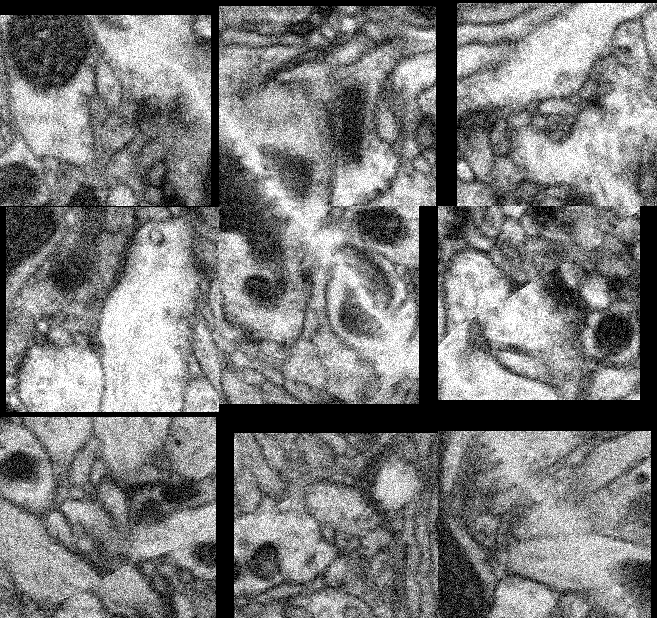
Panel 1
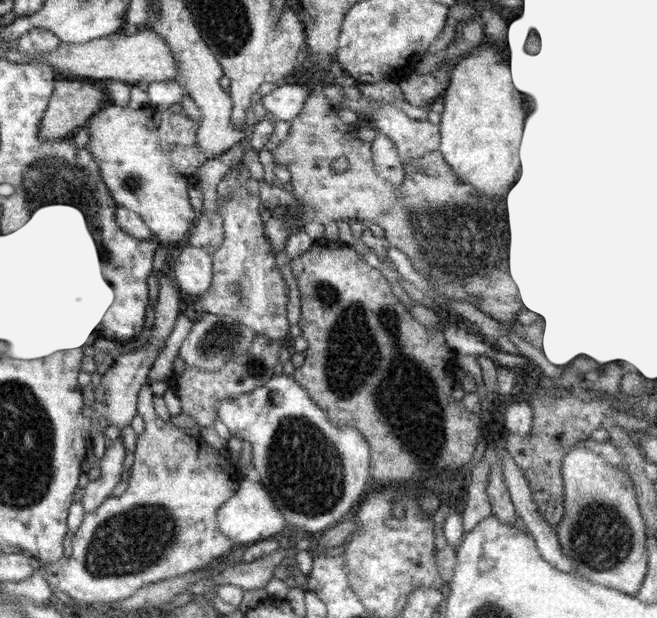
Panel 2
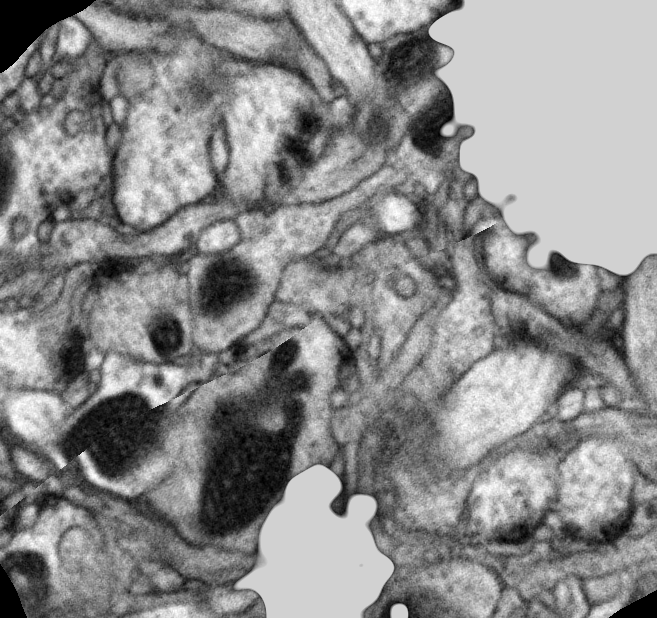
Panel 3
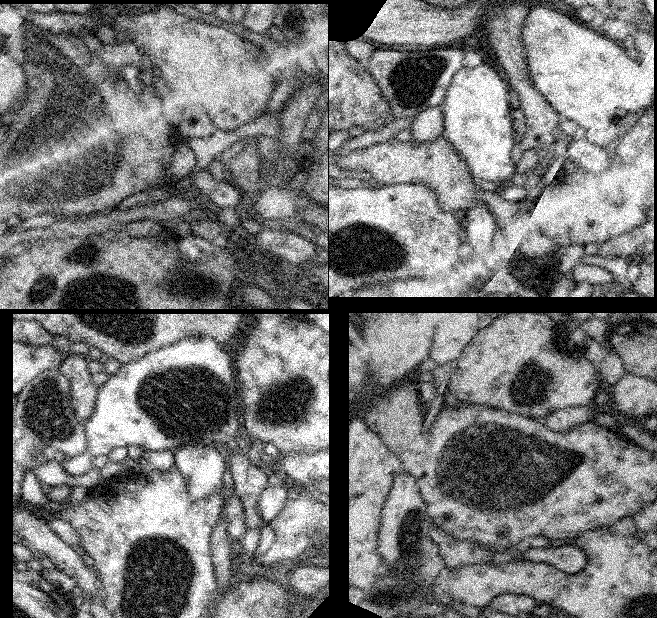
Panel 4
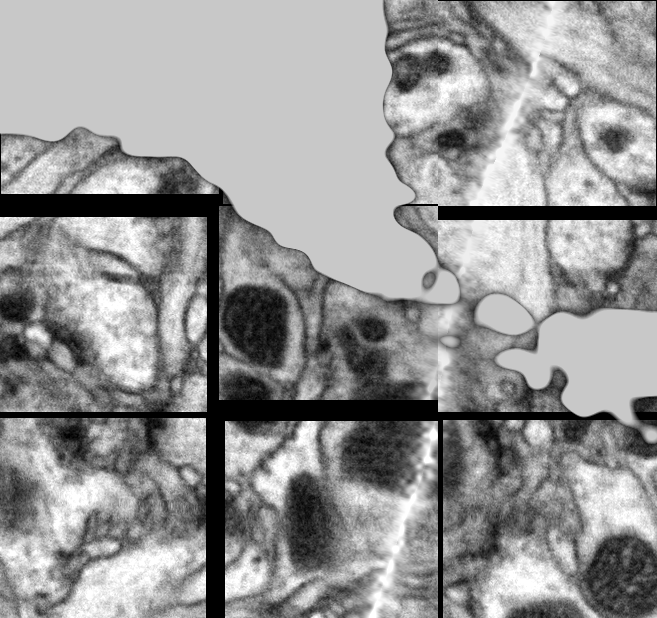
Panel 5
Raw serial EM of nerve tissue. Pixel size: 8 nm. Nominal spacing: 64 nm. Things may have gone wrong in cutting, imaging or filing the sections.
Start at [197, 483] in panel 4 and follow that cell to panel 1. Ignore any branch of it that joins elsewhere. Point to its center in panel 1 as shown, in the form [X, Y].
[411, 75]

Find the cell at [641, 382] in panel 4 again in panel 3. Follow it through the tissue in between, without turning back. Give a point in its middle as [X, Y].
[222, 236]

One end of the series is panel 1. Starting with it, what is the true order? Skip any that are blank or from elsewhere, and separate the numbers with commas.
1, 5, 3, 2, 4

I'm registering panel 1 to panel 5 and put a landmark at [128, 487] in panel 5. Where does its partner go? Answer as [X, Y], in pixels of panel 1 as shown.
[526, 166]

